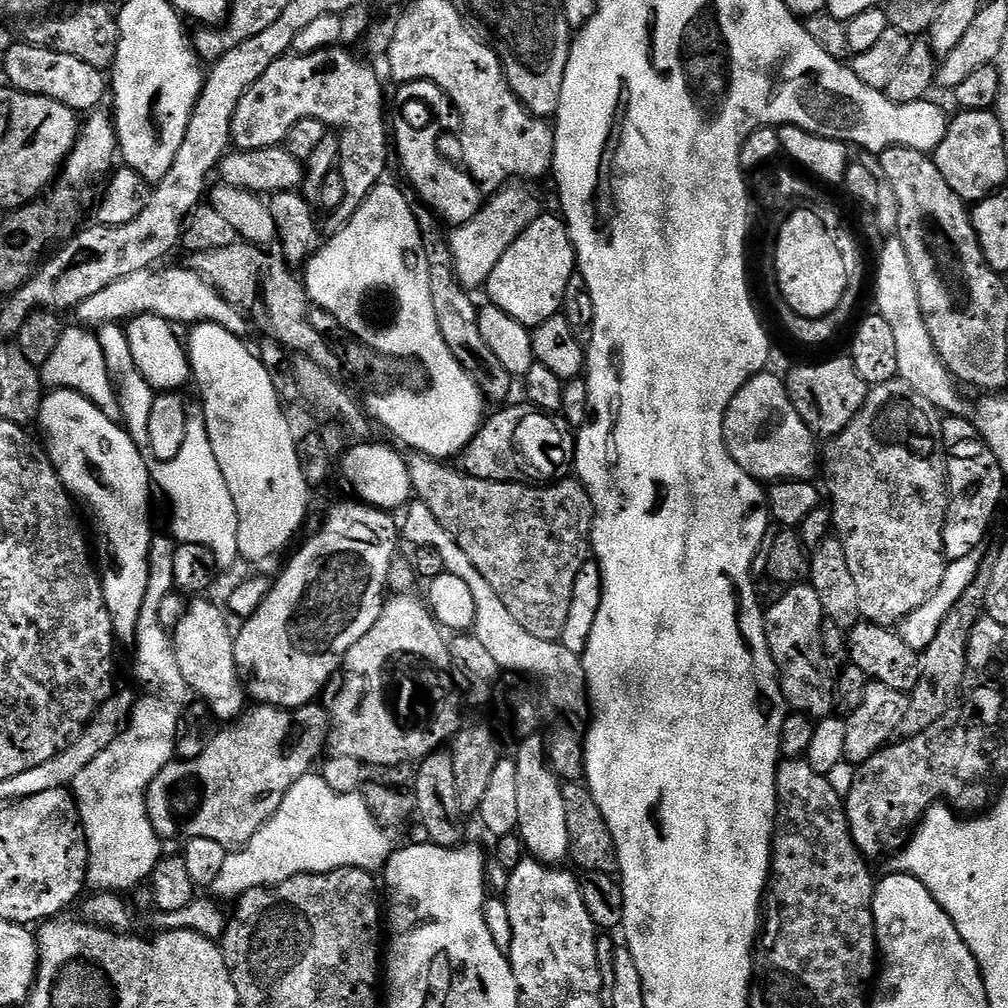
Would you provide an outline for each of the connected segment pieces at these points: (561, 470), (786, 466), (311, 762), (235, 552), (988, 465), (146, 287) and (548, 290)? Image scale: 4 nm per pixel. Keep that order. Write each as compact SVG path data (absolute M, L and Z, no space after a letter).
M500 406L496 413L489 415L484 423L480 425L480 429L474 434L474 438L465 446L462 455L459 457L458 464L463 471L474 478L482 478L483 480L493 480L494 482L506 482L507 484L534 484L543 486L549 482L565 479L573 471L576 463L576 437L573 429L569 428L567 422L562 418L553 419L549 413L541 412L539 408L531 406L523 406L524 408L504 408L508 406Z
M771 371L759 372L730 402L724 415L724 444L728 453L750 474L755 480L761 482L779 482L782 480L812 480L818 472L818 448L816 452L817 437L802 422L798 410L794 410L794 402L790 402L788 385L783 379L771 376Z
M319 703L304 704L301 708L274 708L271 704L260 704L259 706L252 707L249 707L243 715L231 721L227 726L221 727L216 735L213 736L211 742L206 746L206 750L202 750L202 754L198 754L196 758L190 758L189 760L173 759L150 782L147 794L149 820L161 838L167 838L167 836L184 836L183 838L187 838L188 840L193 840L194 838L210 838L210 842L218 842L218 846L229 850L243 848L245 844L250 842L250 838L254 838L254 834L258 834L258 830L262 830L262 826L266 826L266 822L276 813L278 806L282 806L282 798L286 798L290 786L294 786L294 782L298 782L298 778L309 775L315 769L312 767L315 766L316 759L318 759L318 764L321 757L325 755L328 748L330 721L327 711Z
M192 414L186 426L186 442L178 456L151 465L151 483L172 503L172 532L181 544L201 544L216 555L217 569L231 566L240 555L240 519L234 510L234 498L226 490L226 478L218 470L218 458L210 447L210 434L203 415Z
M948 418L943 421L945 441L960 440L951 445L946 460L948 477L948 513L944 523L944 555L949 561L966 558L977 551L996 516L1006 477L998 466L998 458L977 438L976 428L967 418Z
M155 267L138 270L138 274L126 274L118 282L110 282L106 290L86 298L74 310L79 323L84 326L101 324L120 324L134 316L160 316L173 325L215 326L230 330L232 336L247 337L248 320L241 309L235 308L225 296L206 278L202 278L191 267L168 268L165 272L156 273Z
M541 214L522 230L514 246L510 246L510 250L502 254L498 266L494 266L494 274L490 274L486 285L487 299L506 310L510 318L535 326L563 309L566 282L577 272L576 247L572 245L568 225L559 215Z

